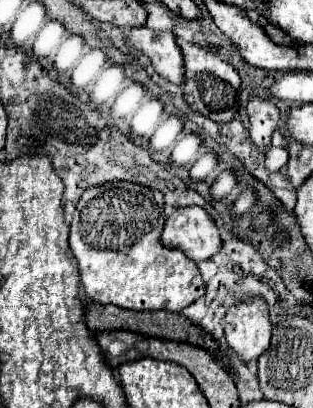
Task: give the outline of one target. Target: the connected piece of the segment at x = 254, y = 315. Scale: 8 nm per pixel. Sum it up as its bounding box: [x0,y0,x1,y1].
[225,297,271,359]

